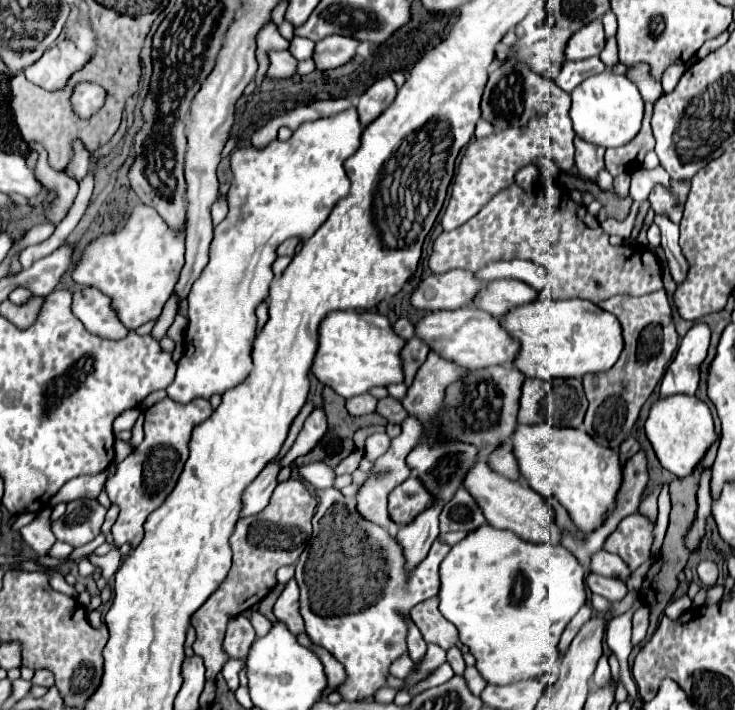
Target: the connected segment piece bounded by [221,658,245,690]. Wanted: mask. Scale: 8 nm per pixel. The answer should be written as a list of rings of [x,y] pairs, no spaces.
[[[243,658],[243,660],[229,660],[229,662],[223,666],[221,674],[223,674],[229,690],[235,690],[235,688],[239,686],[239,670],[241,670],[241,668],[245,668],[245,658]]]

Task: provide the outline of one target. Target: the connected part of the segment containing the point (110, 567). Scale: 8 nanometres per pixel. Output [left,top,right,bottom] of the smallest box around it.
[86,547,121,579]

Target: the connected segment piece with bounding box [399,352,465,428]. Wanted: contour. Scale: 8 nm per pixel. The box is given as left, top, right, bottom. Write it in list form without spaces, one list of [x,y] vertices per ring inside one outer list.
[[[429,352],[427,360],[417,370],[413,384],[407,388],[405,398],[399,402],[403,404],[407,414],[417,416],[429,428],[433,422],[433,416],[439,414],[441,410],[445,388],[451,382],[455,382],[463,372],[465,370],[459,368],[457,364],[443,360],[435,352]]]

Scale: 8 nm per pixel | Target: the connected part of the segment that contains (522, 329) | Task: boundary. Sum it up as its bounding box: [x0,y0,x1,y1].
[499,298,623,378]

